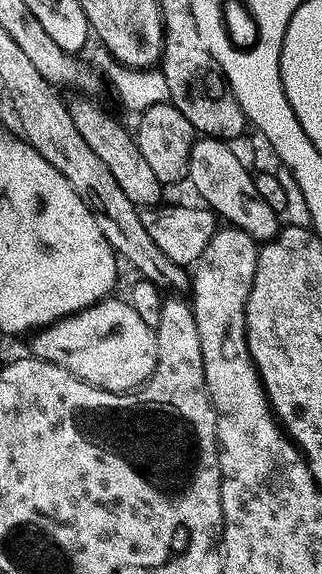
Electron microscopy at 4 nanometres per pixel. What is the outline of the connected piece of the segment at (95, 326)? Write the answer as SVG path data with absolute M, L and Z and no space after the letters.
M116 301L99 302L80 314L72 314L39 331L31 339L31 357L54 364L106 392L130 394L147 386L160 359L156 331L138 316L131 301Z

